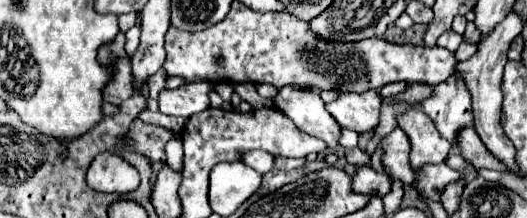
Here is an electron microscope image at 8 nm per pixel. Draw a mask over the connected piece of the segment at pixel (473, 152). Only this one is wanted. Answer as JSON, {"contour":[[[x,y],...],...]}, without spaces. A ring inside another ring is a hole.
{"contour":[[[475,129],[463,131],[463,135],[459,135],[459,151],[465,157],[465,161],[469,161],[473,167],[509,171],[505,163],[501,163],[495,155],[491,155],[491,151],[483,145]]]}

